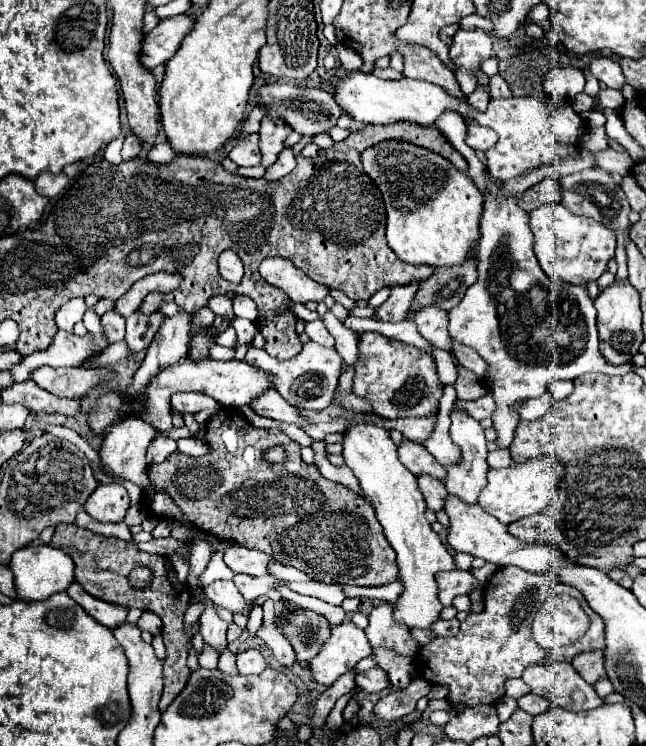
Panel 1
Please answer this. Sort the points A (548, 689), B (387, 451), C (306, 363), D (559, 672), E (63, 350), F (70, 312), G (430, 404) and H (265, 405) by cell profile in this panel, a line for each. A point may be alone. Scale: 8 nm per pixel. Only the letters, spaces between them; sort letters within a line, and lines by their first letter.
A D
B
C
E
F
G
H

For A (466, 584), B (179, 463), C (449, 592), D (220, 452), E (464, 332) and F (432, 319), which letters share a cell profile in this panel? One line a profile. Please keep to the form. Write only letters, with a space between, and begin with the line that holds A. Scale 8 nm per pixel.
A C
B D
E
F

